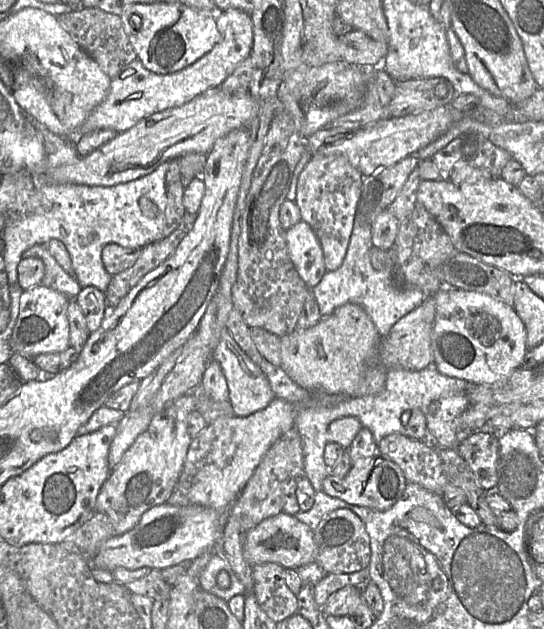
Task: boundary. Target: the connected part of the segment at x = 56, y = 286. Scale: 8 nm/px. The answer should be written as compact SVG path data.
M44 244L31 247L27 258L39 258L45 265L45 273L41 285L52 288L70 299L74 299L82 287L76 278L67 273L49 253Z

